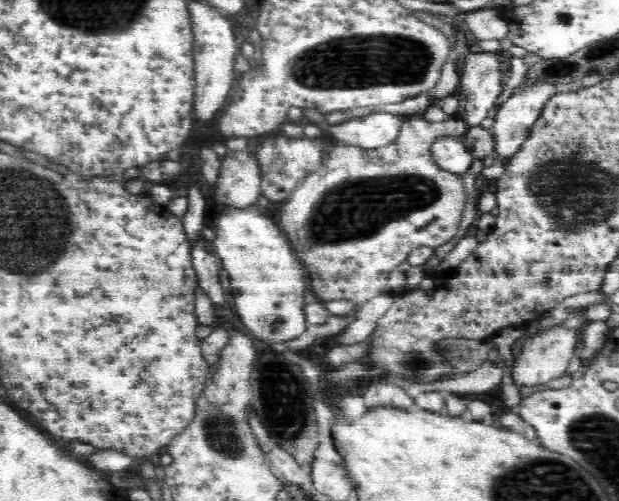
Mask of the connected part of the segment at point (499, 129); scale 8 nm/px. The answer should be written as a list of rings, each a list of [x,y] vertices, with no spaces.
[[[543,84],[543,86],[535,86],[535,88],[525,89],[520,93],[515,93],[505,104],[502,104],[494,116],[494,122],[491,127],[490,135],[493,139],[493,153],[497,154],[497,158],[506,164],[511,162],[511,159],[525,142],[530,128],[533,128],[535,121],[541,112],[541,106],[543,102],[557,93],[559,90],[549,84]]]

